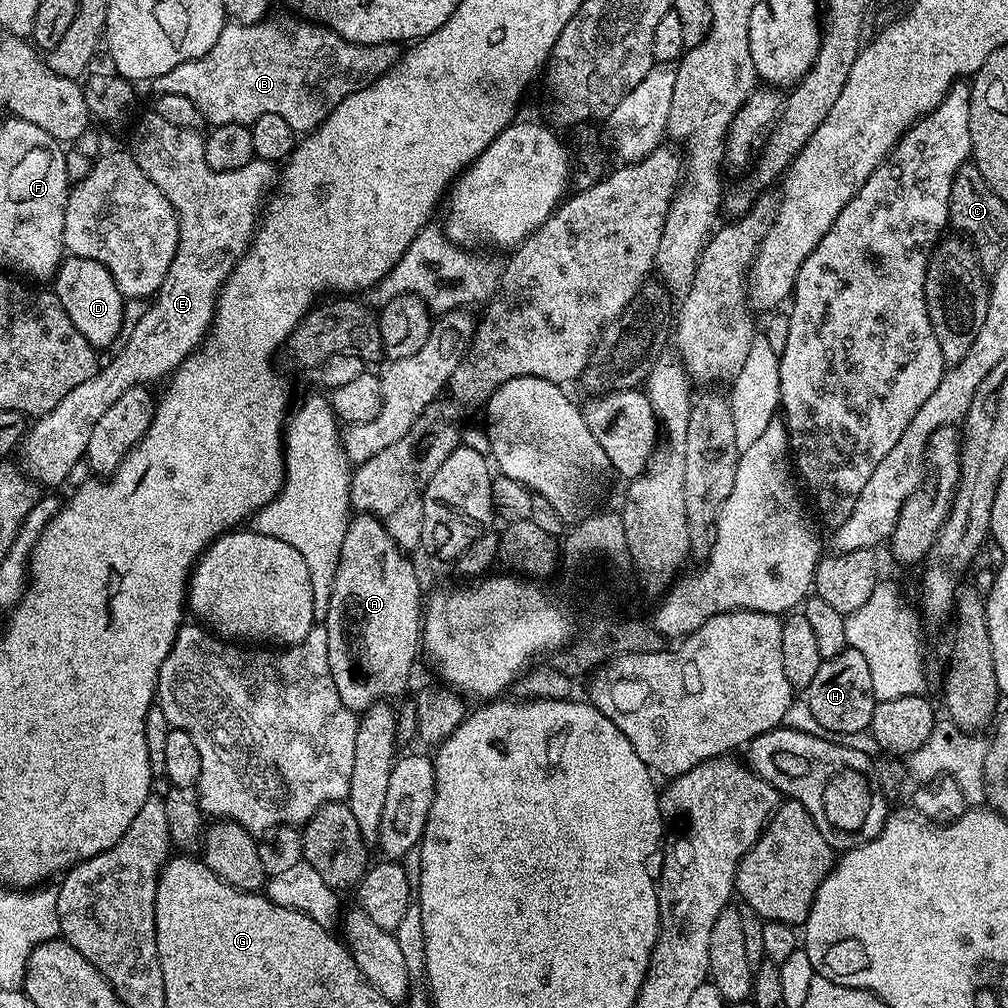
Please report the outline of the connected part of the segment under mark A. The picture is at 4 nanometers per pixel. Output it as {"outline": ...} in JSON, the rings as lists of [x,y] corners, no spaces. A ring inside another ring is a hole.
{"outline":[[[356,514],[349,519],[348,529],[346,530],[346,538],[342,538],[342,554],[340,555],[340,561],[338,562],[338,570],[334,570],[334,586],[332,587],[332,593],[330,594],[330,602],[328,603],[328,609],[326,614],[322,618],[322,627],[326,634],[326,646],[328,647],[328,665],[330,666],[330,674],[334,678],[334,686],[338,686],[338,698],[342,698],[342,702],[350,711],[357,714],[363,713],[365,708],[369,708],[372,704],[383,701],[385,698],[392,698],[388,696],[400,696],[408,688],[408,675],[412,672],[412,663],[416,660],[416,651],[419,653],[422,648],[422,592],[420,596],[420,580],[416,577],[416,568],[407,560],[409,558],[399,545],[396,544],[394,538],[390,536],[385,528],[385,521],[378,516],[370,516],[367,514]]]}

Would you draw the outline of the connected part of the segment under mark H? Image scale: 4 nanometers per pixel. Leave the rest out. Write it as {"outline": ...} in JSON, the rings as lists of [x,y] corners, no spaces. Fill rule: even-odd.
{"outline":[[[847,648],[838,658],[821,660],[814,682],[806,690],[806,701],[811,713],[830,732],[851,734],[870,729],[870,718],[877,704],[874,682],[870,678],[870,665],[858,650]]]}

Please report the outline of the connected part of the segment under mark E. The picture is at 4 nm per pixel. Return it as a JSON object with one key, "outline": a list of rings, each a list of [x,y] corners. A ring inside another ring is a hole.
{"outline":[[[148,114],[137,122],[128,148],[139,168],[171,202],[179,220],[178,248],[162,286],[151,299],[146,314],[138,320],[134,330],[127,333],[116,356],[105,367],[103,365],[97,369],[89,380],[82,382],[82,386],[74,386],[74,390],[70,390],[70,394],[66,394],[66,398],[62,398],[62,402],[54,406],[54,410],[50,410],[45,416],[35,417],[33,424],[36,425],[29,432],[23,433],[18,445],[19,467],[27,473],[33,484],[45,484],[48,490],[56,490],[52,488],[58,487],[75,470],[76,463],[85,459],[90,434],[94,431],[94,422],[98,422],[98,418],[106,414],[113,402],[136,384],[150,384],[150,381],[160,377],[163,379],[174,372],[181,362],[200,346],[215,316],[220,288],[255,235],[258,213],[264,202],[262,196],[271,185],[275,185],[278,178],[277,169],[275,172],[275,165],[271,161],[255,158],[241,169],[214,170],[206,162],[204,139],[195,129],[174,126],[171,122],[166,122],[166,118],[158,118],[154,114]]]}

